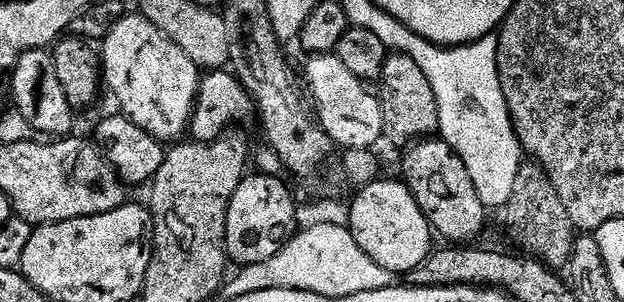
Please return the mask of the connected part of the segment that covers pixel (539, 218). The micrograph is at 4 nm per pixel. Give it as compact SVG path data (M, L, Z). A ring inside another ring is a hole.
M522 162L515 177L515 190L511 192L511 201L507 201L503 215L510 237L522 247L518 248L526 256L538 259L550 269L564 268L573 252L575 228L571 217L567 217L563 201L559 201L559 193L555 193L555 185L551 185L551 177L547 177L540 163Z

